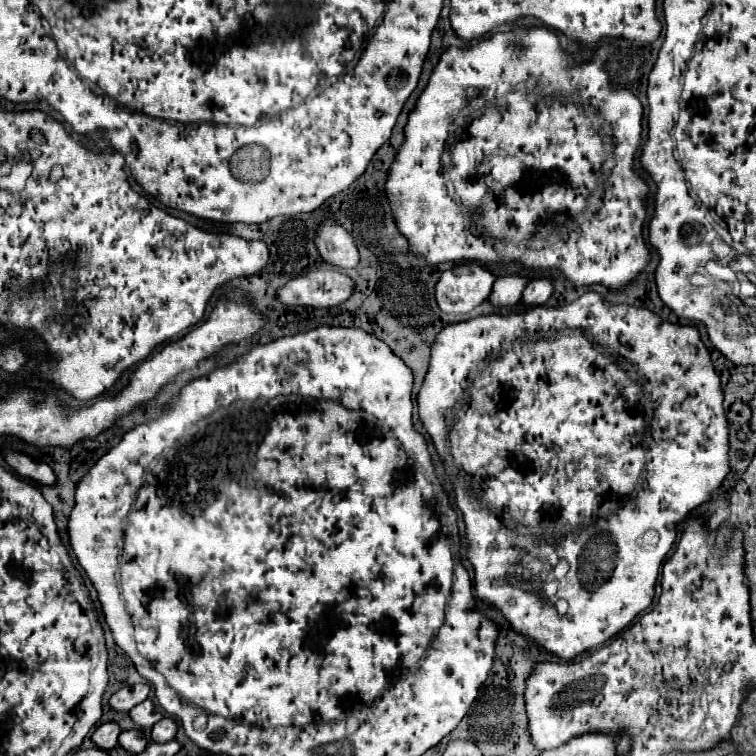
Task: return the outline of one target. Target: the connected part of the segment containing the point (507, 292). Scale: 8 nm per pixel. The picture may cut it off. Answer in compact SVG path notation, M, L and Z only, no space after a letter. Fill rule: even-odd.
M504 275L494 281L490 301L498 307L506 305L516 305L522 299L522 291L528 283L528 277L524 275Z

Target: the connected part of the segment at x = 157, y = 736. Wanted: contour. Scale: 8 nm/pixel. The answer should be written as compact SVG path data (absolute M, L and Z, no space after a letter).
M164 717L160 719L154 727L152 727L152 741L156 743L166 743L170 739L176 737L176 731L178 731L178 725L172 717Z

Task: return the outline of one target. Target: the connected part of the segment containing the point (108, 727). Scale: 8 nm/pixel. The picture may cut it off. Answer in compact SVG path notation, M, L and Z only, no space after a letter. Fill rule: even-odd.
M108 721L108 723L102 723L102 725L94 731L92 741L94 741L100 749L110 751L110 749L114 749L114 747L118 745L118 735L120 735L120 733L122 733L120 725L118 725L116 721Z

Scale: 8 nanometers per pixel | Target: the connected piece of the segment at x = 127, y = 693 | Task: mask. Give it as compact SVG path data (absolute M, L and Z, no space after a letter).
M148 683L126 685L126 687L118 689L110 697L110 707L116 709L116 711L130 711L134 705L142 703L144 699L148 699L148 693L150 693L150 685Z

